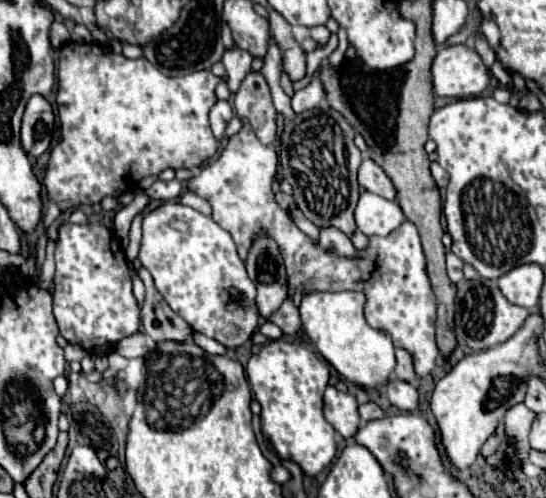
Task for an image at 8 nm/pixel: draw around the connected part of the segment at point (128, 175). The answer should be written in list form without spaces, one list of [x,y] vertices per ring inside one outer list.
[[[67,43],[65,47],[59,49],[59,69],[57,69],[57,77],[59,77],[59,91],[57,91],[57,109],[61,115],[61,141],[51,149],[51,157],[45,169],[45,177],[43,177],[43,185],[47,189],[47,197],[49,201],[57,203],[61,211],[79,207],[79,205],[95,205],[101,203],[103,197],[111,195],[111,197],[119,197],[125,191],[135,189],[135,185],[139,185],[139,181],[147,175],[159,175],[165,169],[197,169],[201,163],[205,163],[209,157],[213,157],[217,153],[217,139],[211,131],[209,125],[209,111],[211,107],[217,103],[217,95],[215,95],[215,87],[225,81],[223,77],[213,75],[209,69],[203,71],[193,71],[187,73],[183,77],[167,77],[163,75],[159,69],[155,69],[151,63],[147,63],[147,59],[127,59],[123,55],[115,55],[111,51],[107,51],[107,47],[99,45],[99,43]]]

